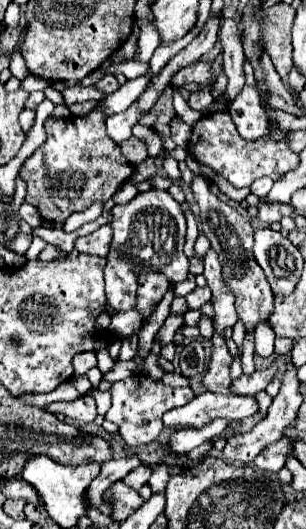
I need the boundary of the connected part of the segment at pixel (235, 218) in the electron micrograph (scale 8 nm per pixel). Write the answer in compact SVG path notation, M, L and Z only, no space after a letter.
M200 173L194 175L192 179L192 195L200 207L202 231L210 239L212 247L218 251L218 257L224 269L224 279L230 285L230 291L236 295L238 317L244 321L246 329L254 329L256 323L266 321L270 317L270 305L274 305L274 293L270 289L270 283L262 275L262 269L258 267L258 263L254 263L254 257L250 255L254 245L254 237L252 237L254 229L244 215L240 215L234 207L220 201L212 193L210 181Z

